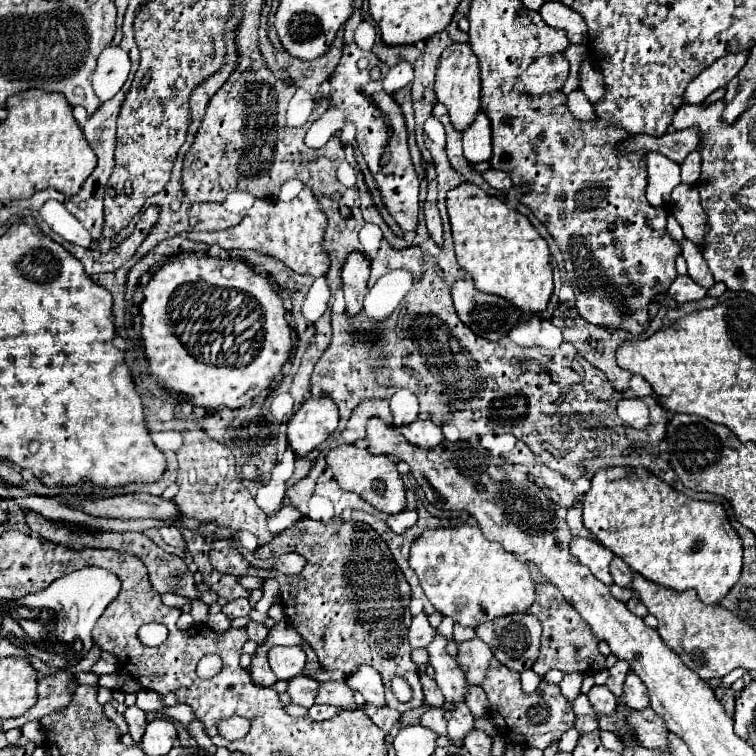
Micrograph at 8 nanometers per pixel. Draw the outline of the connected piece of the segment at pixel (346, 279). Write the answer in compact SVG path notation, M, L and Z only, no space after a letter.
M349 255L345 267L343 267L343 293L347 301L347 313L351 317L359 315L363 311L363 299L367 291L367 279L369 279L369 261L365 255Z

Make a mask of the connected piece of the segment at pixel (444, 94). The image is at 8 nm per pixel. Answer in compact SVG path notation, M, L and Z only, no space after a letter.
M465 43L449 45L439 61L437 77L435 77L435 97L439 103L447 107L451 125L455 131L465 131L479 111L479 91L481 91L481 77L477 67L477 57L473 55L471 47Z

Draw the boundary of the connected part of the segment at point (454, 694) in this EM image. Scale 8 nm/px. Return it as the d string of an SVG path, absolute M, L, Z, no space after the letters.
M437 633L437 639L433 639L433 643L429 643L427 653L429 653L429 663L435 667L435 681L439 685L439 689L443 691L447 701L463 701L465 697L465 677L463 671L457 667L457 661L447 655L445 651L447 639Z

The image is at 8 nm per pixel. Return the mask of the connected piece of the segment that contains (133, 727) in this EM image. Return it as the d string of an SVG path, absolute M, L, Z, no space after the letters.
M129 707L125 711L125 721L129 725L129 735L133 737L135 743L141 743L141 737L145 733L145 727L147 727L147 719L145 719L145 711L141 711L139 707Z

